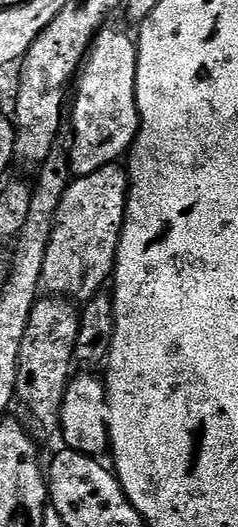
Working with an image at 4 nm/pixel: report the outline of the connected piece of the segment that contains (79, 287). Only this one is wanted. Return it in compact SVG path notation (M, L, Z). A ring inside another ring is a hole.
M117 162L86 176L77 176L70 183L67 194L63 194L63 202L59 202L47 258L43 258L41 282L50 297L86 302L110 283L113 268L117 265L128 197L129 174Z

